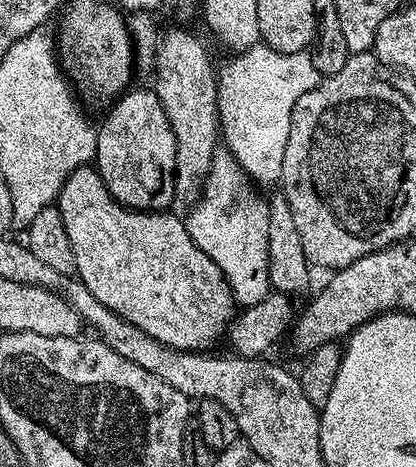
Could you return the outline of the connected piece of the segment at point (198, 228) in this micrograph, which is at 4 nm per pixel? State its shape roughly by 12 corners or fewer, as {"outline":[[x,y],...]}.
{"outline":[[218,147],[187,216],[238,305],[270,294],[269,206]]}

